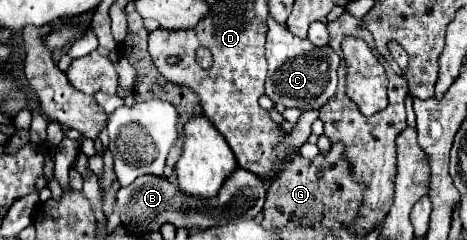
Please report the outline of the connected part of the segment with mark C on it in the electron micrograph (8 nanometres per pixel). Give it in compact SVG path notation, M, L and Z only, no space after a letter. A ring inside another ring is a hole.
M273 16L267 18L267 44L265 54L269 62L269 74L265 82L265 94L277 104L285 104L287 108L321 108L337 88L337 68L341 64L341 56L331 46L313 46L309 40L301 40L293 36L287 26L279 24Z

